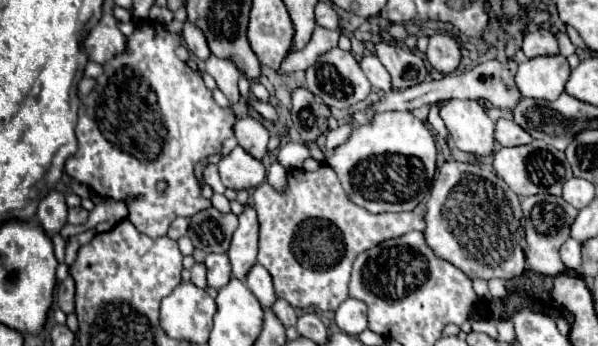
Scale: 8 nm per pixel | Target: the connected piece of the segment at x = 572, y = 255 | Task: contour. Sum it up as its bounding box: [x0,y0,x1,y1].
[561,239,581,271]

